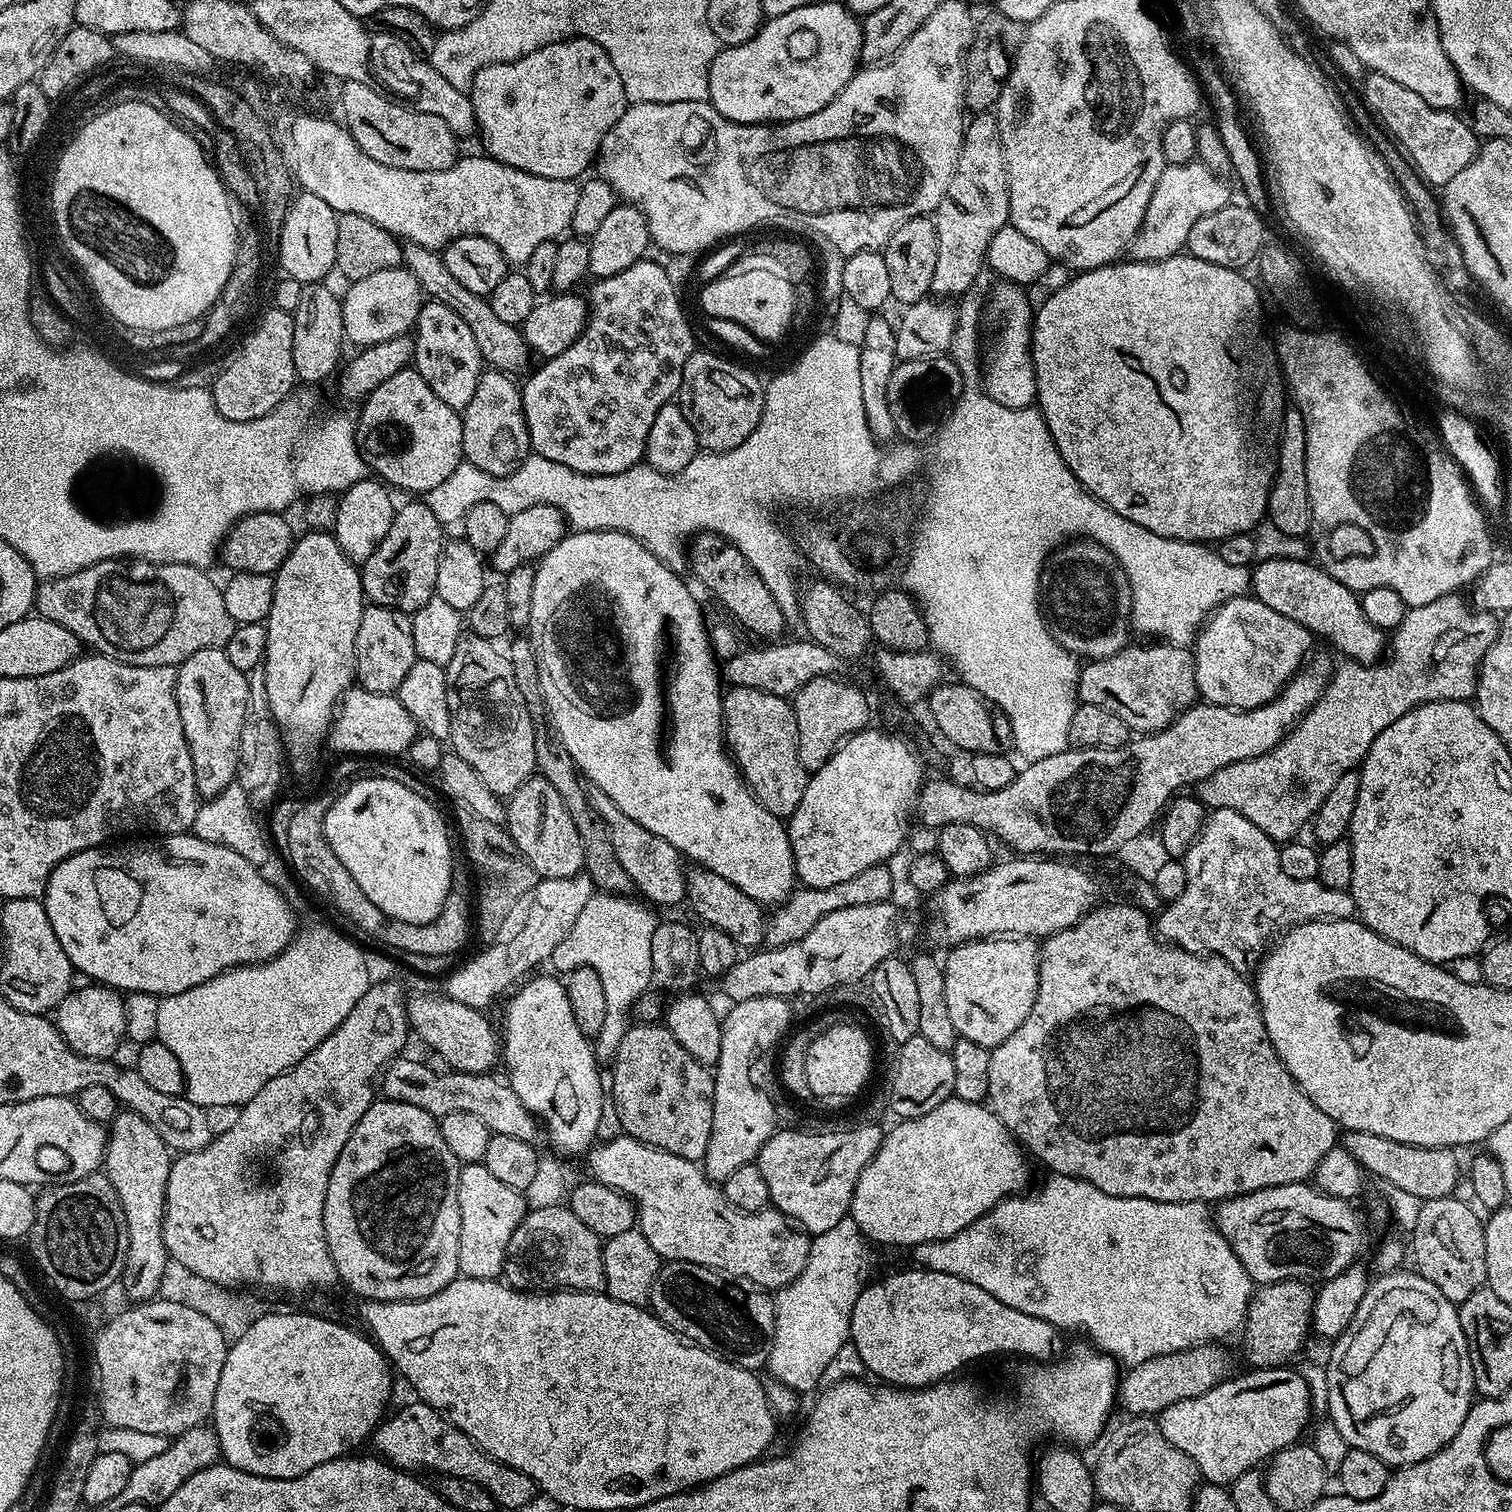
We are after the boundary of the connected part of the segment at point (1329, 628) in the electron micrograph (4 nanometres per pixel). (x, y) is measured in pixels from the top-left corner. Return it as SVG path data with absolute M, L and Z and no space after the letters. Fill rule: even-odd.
M1275 556L1269 560L1260 560L1250 572L1250 592L1258 602L1270 606L1270 610L1278 610L1278 614L1290 618L1290 622L1301 624L1307 632L1312 633L1313 637L1320 639L1321 636L1322 639L1329 640L1341 652L1339 654L1341 657L1357 660L1360 664L1375 664L1385 655L1385 629L1374 626L1370 618L1362 614L1362 606L1357 593L1342 582L1338 582L1338 578L1331 576L1329 572L1320 567L1319 563L1311 559L1291 560Z

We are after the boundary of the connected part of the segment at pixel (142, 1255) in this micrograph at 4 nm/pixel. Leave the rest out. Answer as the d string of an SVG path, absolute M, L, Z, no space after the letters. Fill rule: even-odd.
M127 1110L117 1111L108 1132L108 1149L104 1152L102 1172L114 1186L122 1210L126 1214L128 1253L124 1263L122 1285L124 1284L124 1292L132 1299L129 1300L132 1302L147 1302L153 1299L159 1293L156 1291L164 1280L164 1271L167 1270L168 1264L170 1265L170 1257L164 1245L164 1203L166 1202L166 1182L170 1178L173 1159L173 1153L162 1142L158 1130L154 1130L154 1126L146 1122L146 1118Z

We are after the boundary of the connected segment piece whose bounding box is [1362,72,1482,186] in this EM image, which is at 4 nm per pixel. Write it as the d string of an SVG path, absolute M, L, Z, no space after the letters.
M1368 72L1362 81L1364 96L1362 103L1386 129L1389 136L1404 149L1412 167L1420 174L1420 179L1429 186L1443 186L1455 178L1465 166L1480 152L1481 137L1472 129L1471 123L1455 111L1447 112L1432 108L1414 90L1398 86L1398 82L1386 78L1386 74Z

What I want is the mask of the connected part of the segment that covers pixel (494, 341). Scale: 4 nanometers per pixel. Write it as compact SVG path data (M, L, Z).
M405 243L403 250L403 263L408 271L414 274L414 278L418 278L425 297L450 306L450 310L454 310L454 314L461 316L466 321L466 326L470 326L474 342L478 342L481 361L485 365L509 374L517 374L516 372L522 371L527 366L530 349L524 341L523 331L515 324L507 324L499 318L494 318L494 310L490 310L487 299L478 294L470 294L466 286L460 285L451 276L450 270L446 270L444 257L437 249Z

